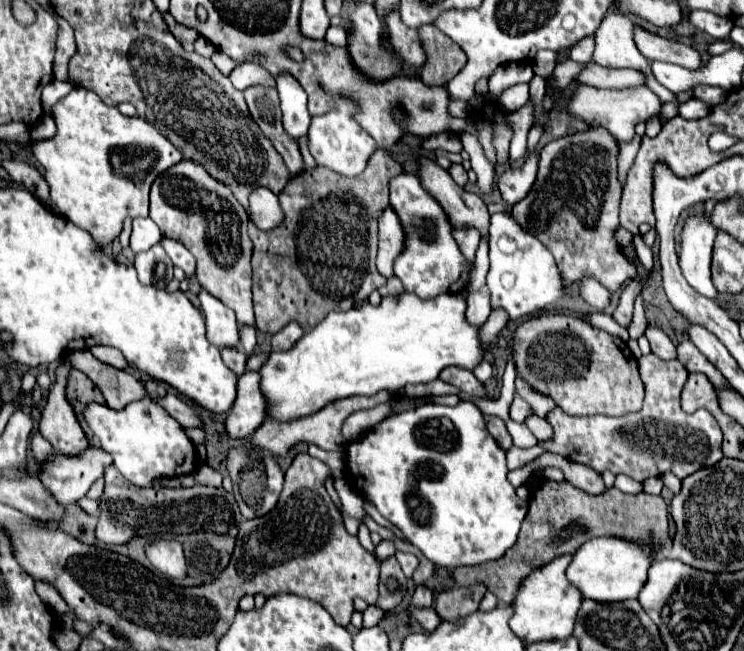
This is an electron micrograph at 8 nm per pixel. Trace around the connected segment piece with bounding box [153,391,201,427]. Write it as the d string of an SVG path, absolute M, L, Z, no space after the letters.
M169 391L165 397L153 399L153 401L155 401L157 405L165 407L165 411L167 411L169 415L173 415L183 427L201 427L201 419L195 415L193 407L191 407L187 401L179 399L173 391Z

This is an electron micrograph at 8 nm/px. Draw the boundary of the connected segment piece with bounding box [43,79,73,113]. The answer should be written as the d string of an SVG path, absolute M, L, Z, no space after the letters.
M53 79L47 87L43 87L43 109L45 113L51 113L51 105L55 105L63 95L67 95L71 91L71 83L69 81L57 81Z

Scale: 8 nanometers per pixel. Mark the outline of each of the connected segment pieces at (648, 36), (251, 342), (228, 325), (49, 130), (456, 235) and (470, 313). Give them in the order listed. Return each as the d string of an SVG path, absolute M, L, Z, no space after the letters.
M639 25L633 27L633 35L635 35L635 43L637 49L641 51L641 55L645 55L649 61L667 61L667 63L675 63L687 69L699 69L701 67L701 57L695 49L671 41L671 39L663 39Z
M253 326L243 327L241 329L241 345L247 351L247 355L253 355L255 353L256 343L256 328Z
M203 287L199 289L199 301L207 323L207 339L217 347L237 347L239 331L233 309L225 307L219 299L211 297Z
M43 115L33 127L31 127L31 141L49 139L55 135L55 121L49 115Z
M453 227L453 239L457 241L457 245L467 261L473 261L477 245L479 245L479 237L481 235L477 233L477 229L455 229Z
M481 287L479 291L467 295L465 319L469 319L469 325L481 327L487 321L489 313L491 313L491 307L489 307L489 291L487 291L487 287Z

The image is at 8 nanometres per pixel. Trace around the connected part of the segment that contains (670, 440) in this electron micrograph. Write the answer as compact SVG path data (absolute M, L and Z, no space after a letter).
M649 353L639 359L639 373L653 373L653 381L651 385L647 385L647 395L641 411L621 417L571 417L555 407L547 413L547 423L553 427L553 437L539 441L539 447L551 453L559 453L571 463L591 467L599 475L603 475L605 471L611 471L613 475L623 473L639 483L649 477L659 477L665 471L671 471L679 479L685 479L701 467L715 465L723 457L721 429L707 409L683 413L681 389L689 373L681 365L681 361L665 361Z

